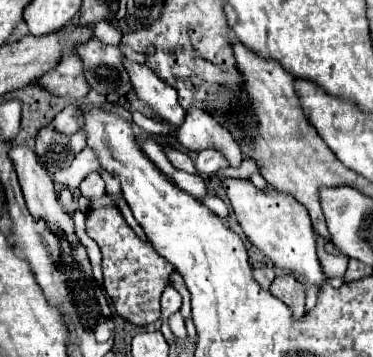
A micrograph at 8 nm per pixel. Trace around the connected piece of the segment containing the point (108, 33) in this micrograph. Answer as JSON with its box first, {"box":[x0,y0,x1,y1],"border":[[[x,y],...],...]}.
{"box":[93,22,121,46],"border":[[[99,22],[99,24],[93,28],[93,34],[95,34],[95,38],[99,38],[99,40],[105,42],[105,44],[119,46],[121,32],[119,32],[117,28],[113,28],[111,24],[107,24],[107,22]]]}

